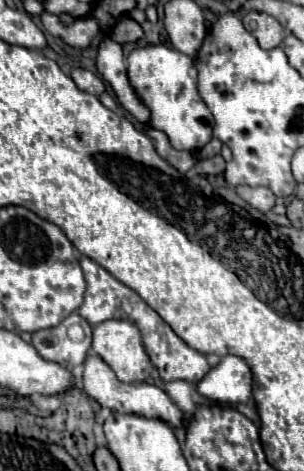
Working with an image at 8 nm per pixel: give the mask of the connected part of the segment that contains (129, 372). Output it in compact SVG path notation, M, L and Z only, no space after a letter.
M105 320L95 326L91 348L111 366L121 382L143 382L153 370L137 326L127 320Z

